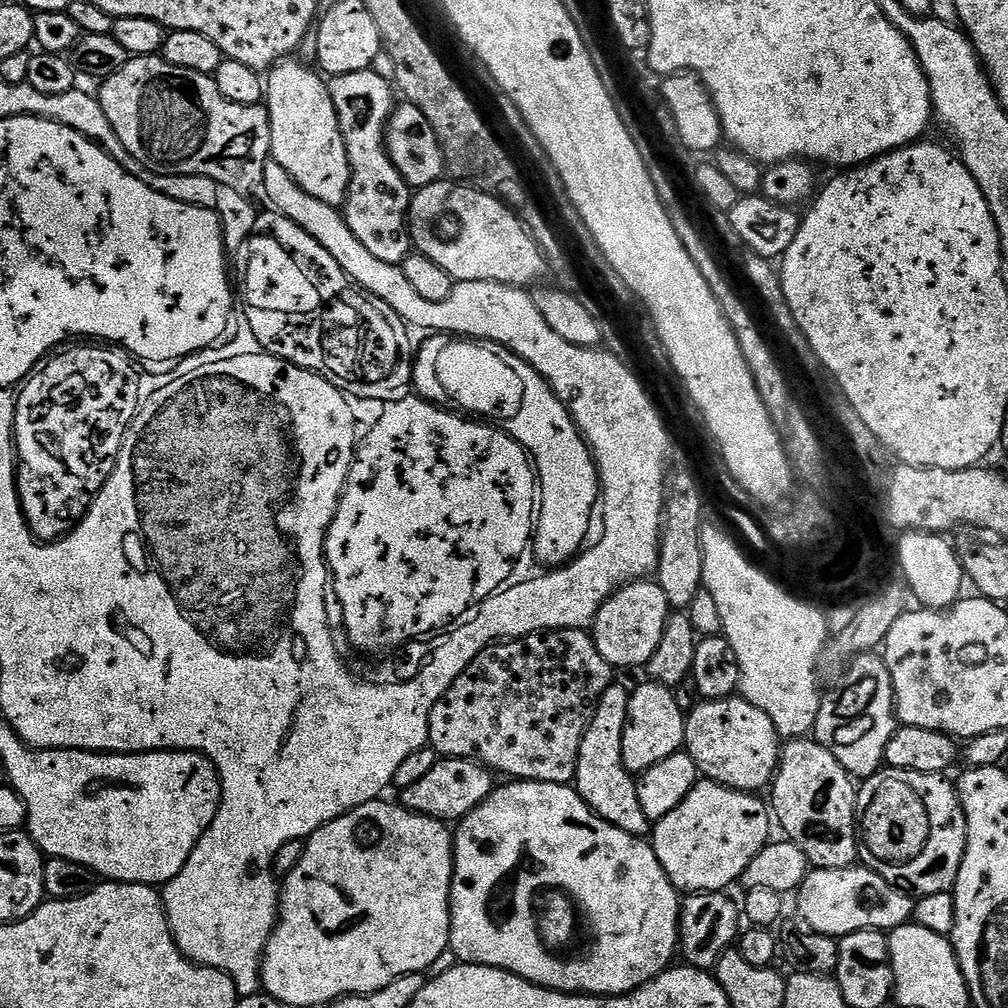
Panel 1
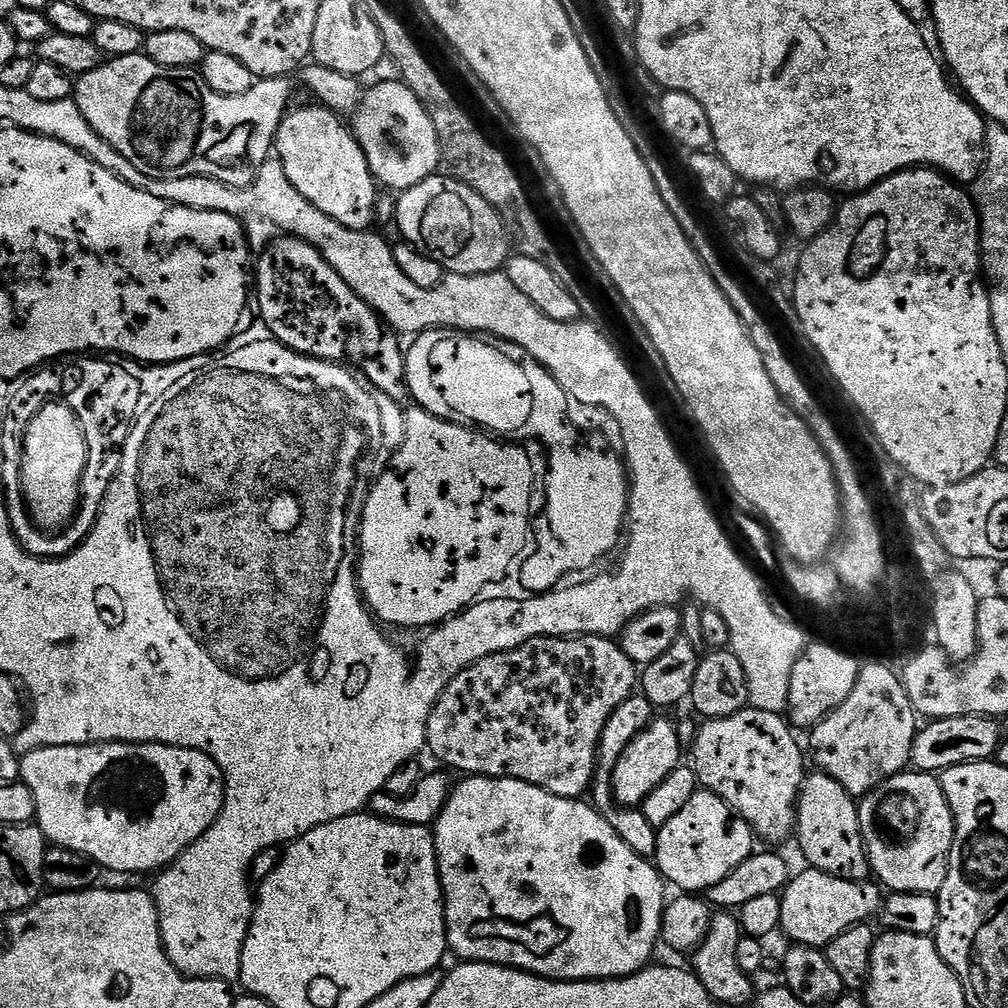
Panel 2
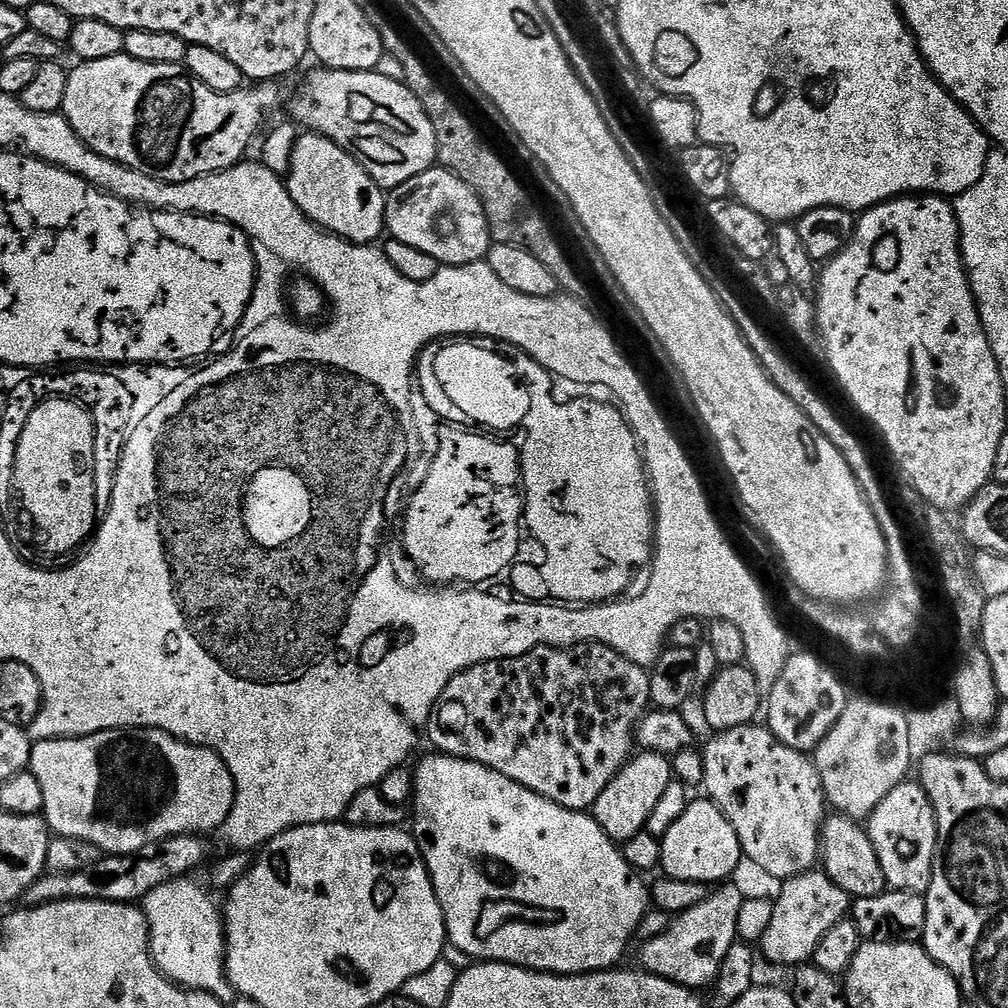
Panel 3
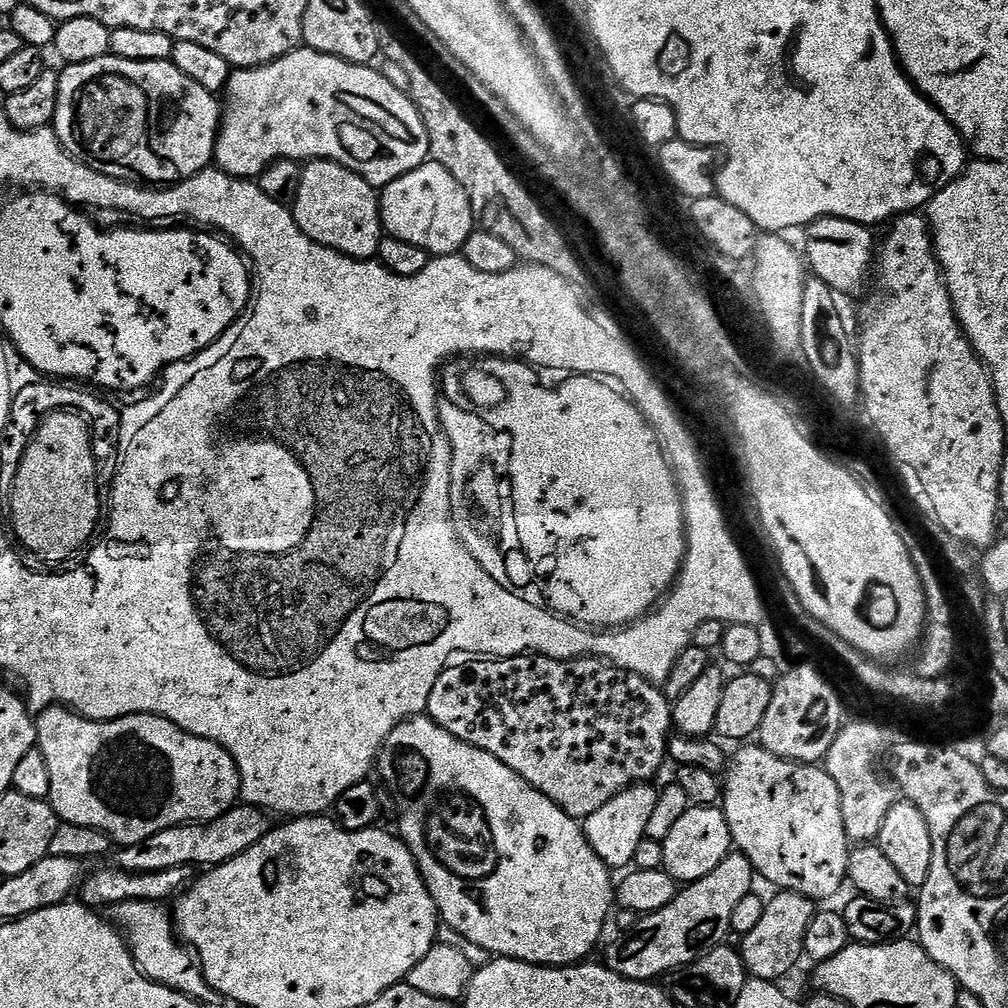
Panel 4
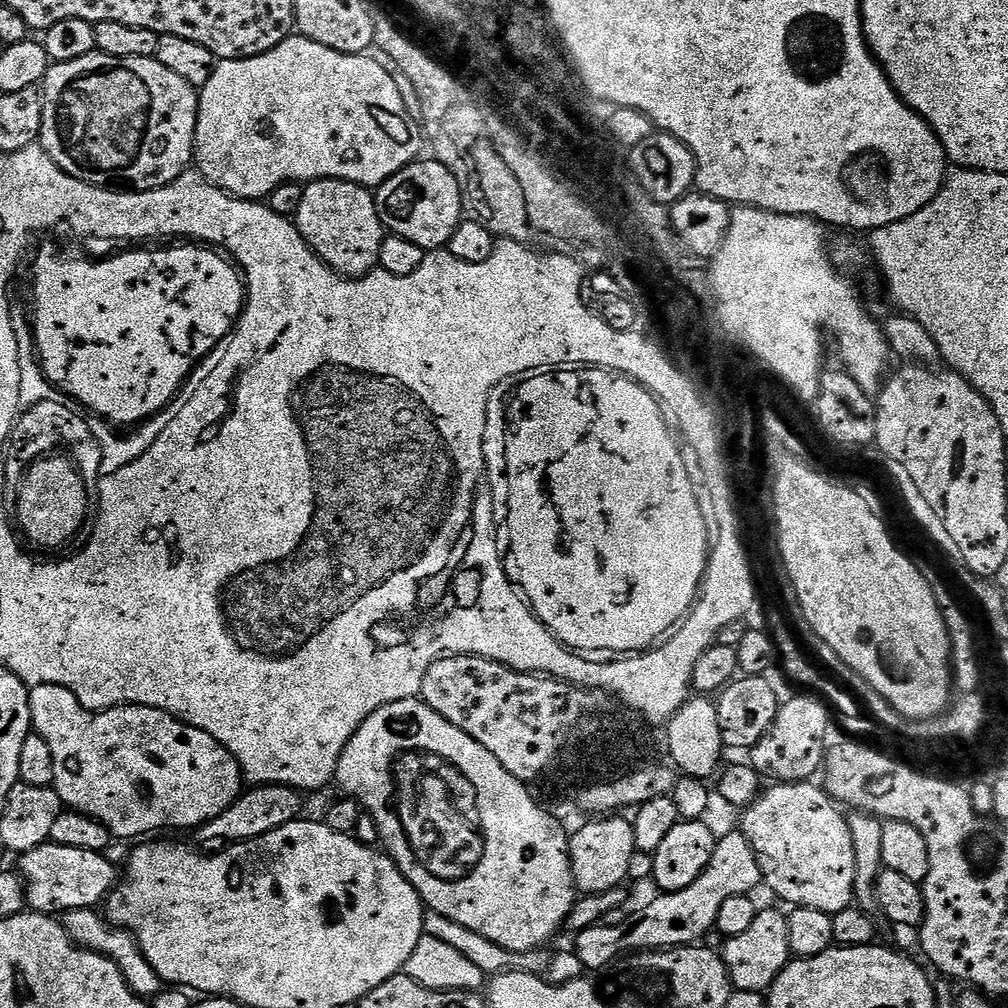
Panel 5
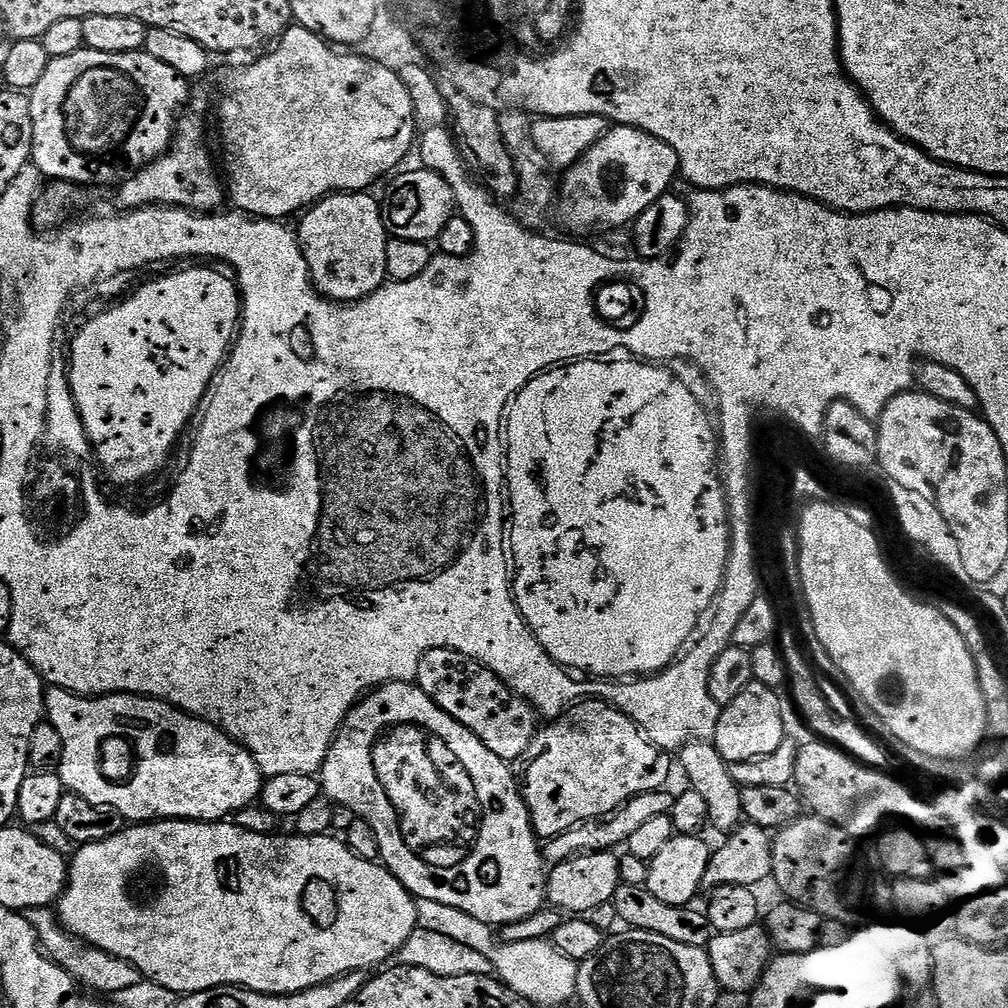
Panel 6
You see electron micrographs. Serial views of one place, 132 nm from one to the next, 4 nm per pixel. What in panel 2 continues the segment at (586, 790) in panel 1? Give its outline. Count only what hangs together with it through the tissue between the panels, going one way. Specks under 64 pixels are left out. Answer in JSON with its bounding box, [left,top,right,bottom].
[590,694,658,858]

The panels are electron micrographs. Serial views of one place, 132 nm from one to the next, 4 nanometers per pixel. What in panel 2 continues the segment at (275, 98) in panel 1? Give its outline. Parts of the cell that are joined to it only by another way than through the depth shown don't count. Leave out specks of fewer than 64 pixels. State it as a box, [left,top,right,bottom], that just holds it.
[274,108,378,230]

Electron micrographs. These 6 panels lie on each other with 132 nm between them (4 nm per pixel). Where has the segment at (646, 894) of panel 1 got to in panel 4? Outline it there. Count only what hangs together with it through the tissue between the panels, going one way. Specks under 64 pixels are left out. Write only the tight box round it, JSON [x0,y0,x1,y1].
[378,714,614,966]

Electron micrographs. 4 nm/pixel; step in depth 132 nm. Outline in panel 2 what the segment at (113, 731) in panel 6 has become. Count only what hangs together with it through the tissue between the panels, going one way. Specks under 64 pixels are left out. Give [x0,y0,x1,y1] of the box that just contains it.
[19,744,224,873]

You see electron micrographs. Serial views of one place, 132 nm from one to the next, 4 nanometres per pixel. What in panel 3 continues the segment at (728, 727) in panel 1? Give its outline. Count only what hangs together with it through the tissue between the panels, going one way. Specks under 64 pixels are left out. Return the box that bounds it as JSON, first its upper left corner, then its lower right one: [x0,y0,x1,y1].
[703,722,826,881]

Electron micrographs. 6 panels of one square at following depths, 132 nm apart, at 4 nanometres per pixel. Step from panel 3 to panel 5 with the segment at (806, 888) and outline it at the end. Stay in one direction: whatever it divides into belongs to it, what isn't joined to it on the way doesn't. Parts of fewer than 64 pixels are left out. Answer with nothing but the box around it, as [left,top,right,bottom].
[722,908,793,993]

